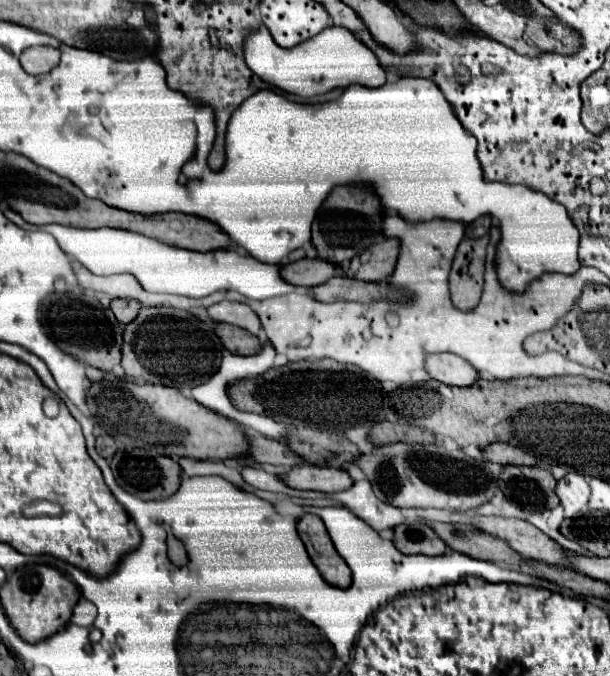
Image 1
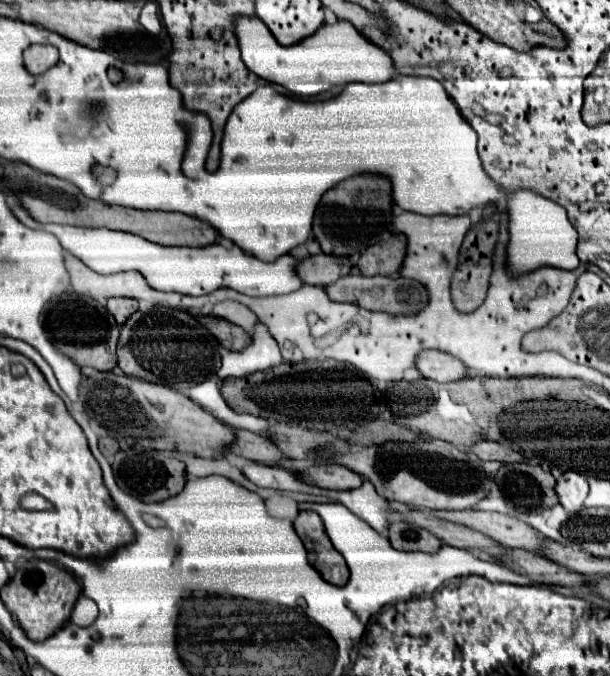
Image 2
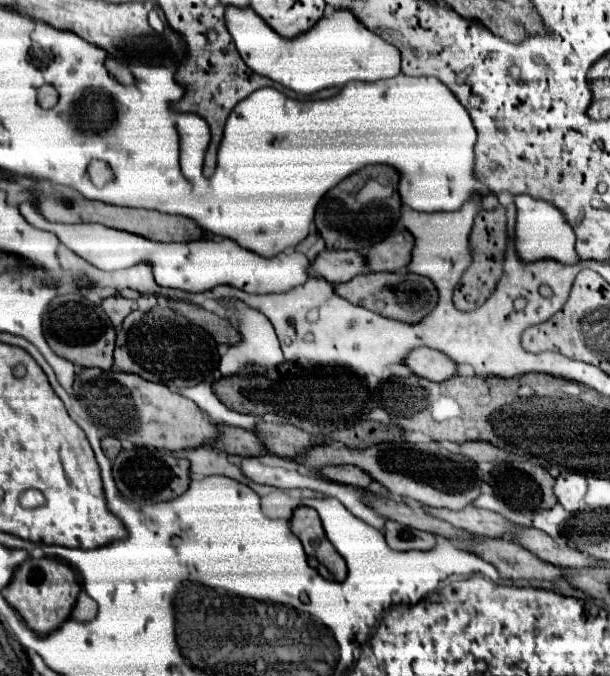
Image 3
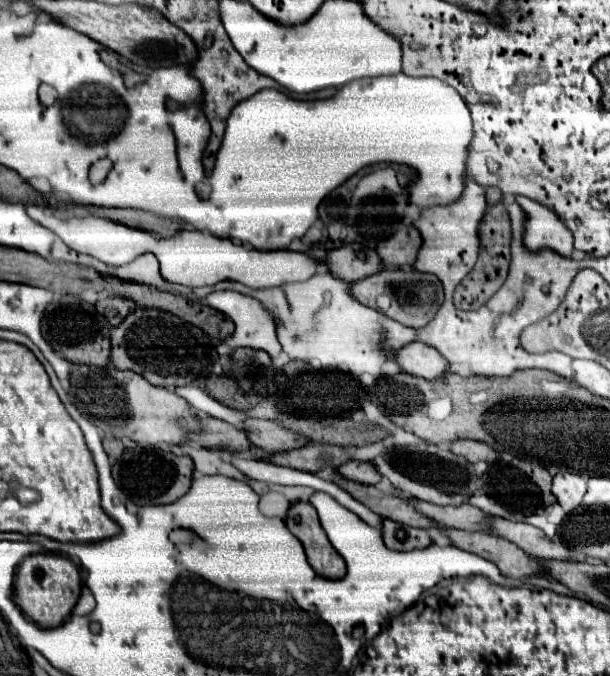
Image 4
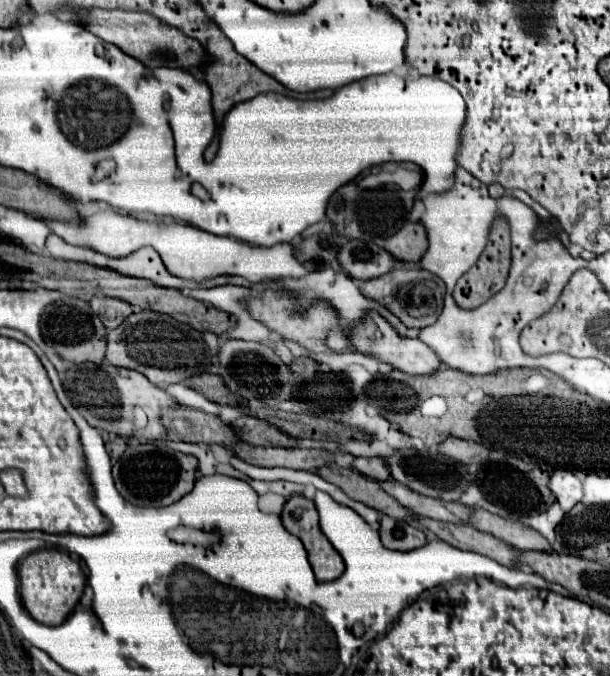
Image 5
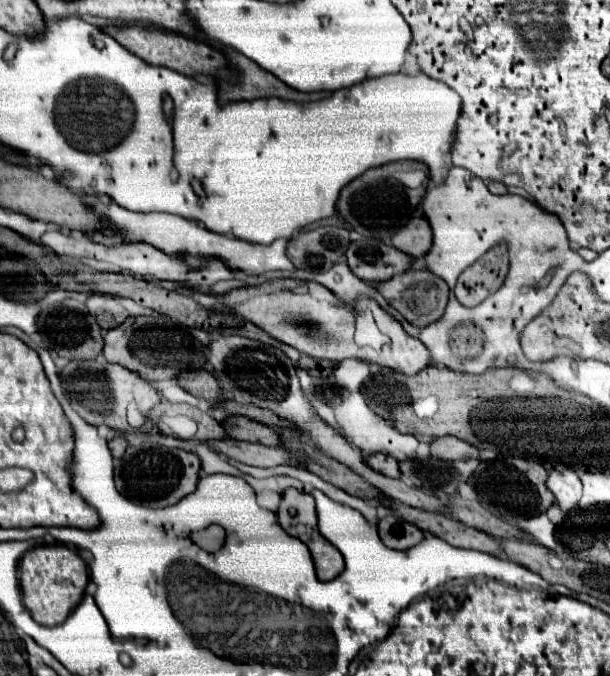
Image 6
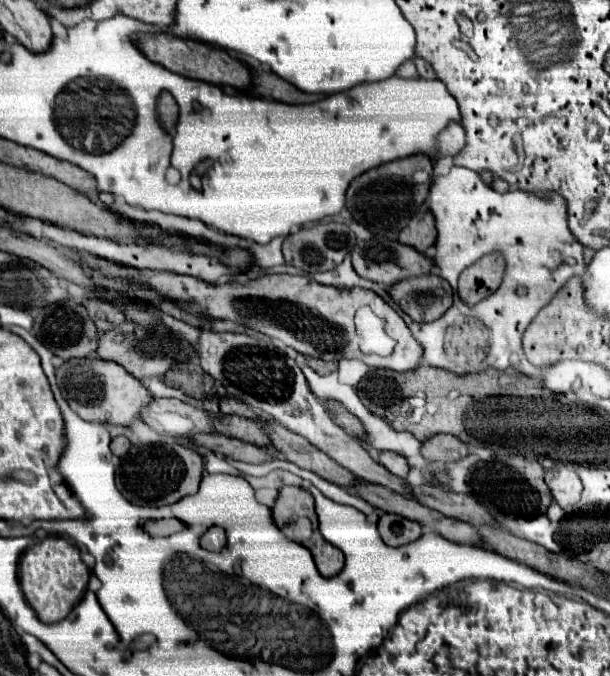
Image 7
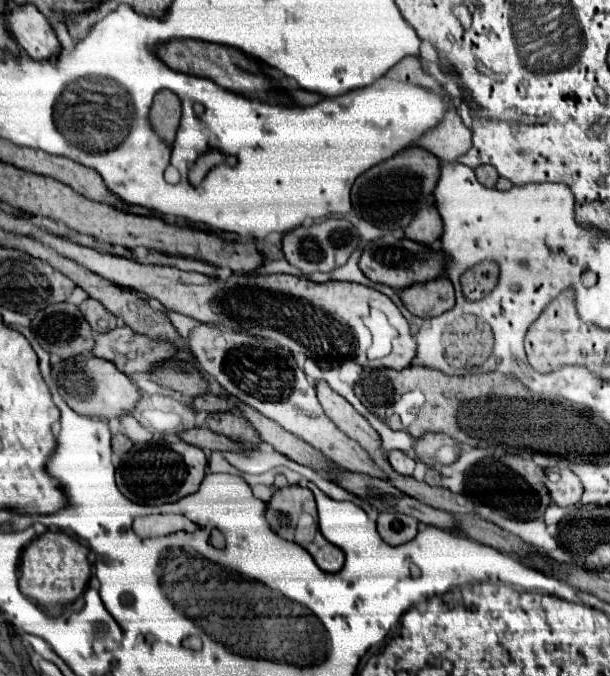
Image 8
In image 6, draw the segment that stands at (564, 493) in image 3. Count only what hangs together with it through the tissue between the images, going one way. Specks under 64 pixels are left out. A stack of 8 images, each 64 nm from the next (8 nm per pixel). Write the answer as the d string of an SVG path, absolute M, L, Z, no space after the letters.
M558 464L548 478L548 488L550 492L556 496L562 512L570 512L572 508L576 508L580 496L582 496L582 482L576 476L576 472L564 464Z

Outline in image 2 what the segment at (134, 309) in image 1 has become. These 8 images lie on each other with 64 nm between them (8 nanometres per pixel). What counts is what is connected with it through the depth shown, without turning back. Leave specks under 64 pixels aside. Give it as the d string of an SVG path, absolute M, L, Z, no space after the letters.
M110 298L106 308L108 308L108 312L112 312L116 322L122 326L138 310L138 300L134 300L134 298Z

